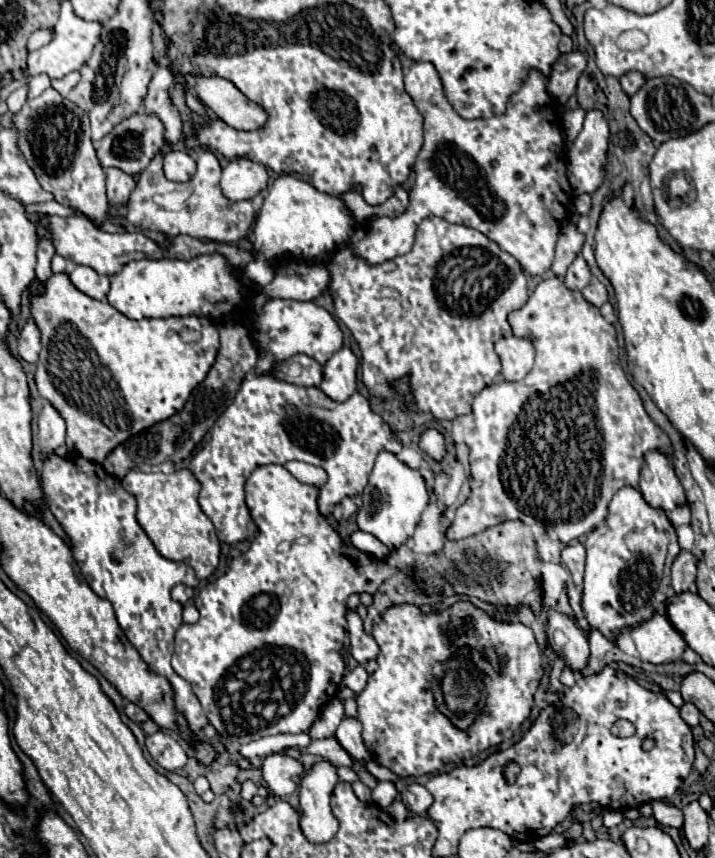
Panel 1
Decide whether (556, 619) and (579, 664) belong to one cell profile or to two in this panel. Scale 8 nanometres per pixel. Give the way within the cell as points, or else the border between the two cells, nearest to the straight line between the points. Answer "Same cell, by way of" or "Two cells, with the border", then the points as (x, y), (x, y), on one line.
Same cell, by way of (579, 643)

